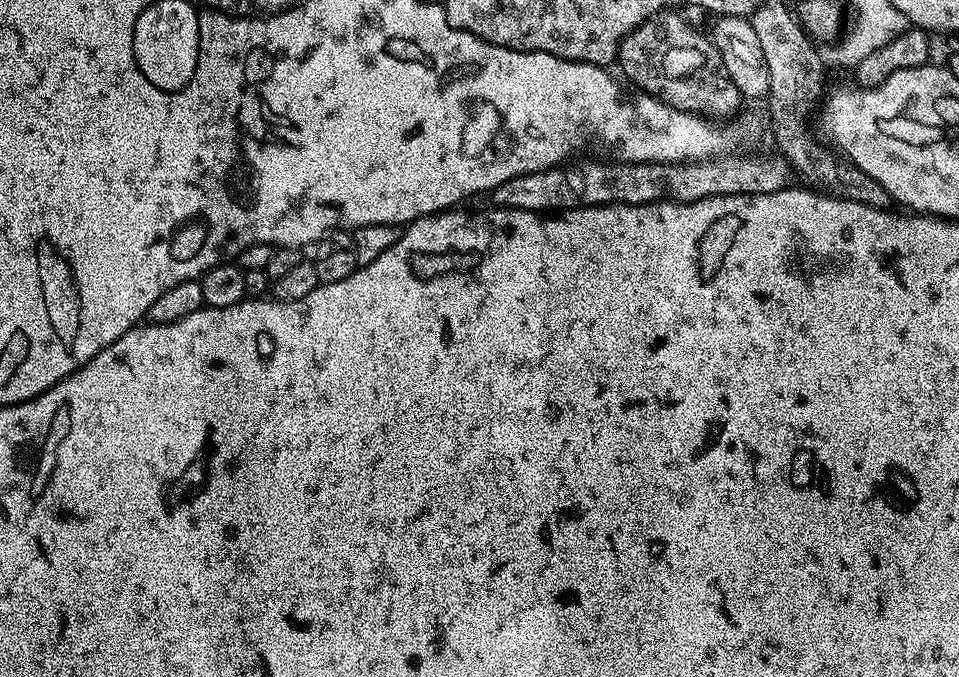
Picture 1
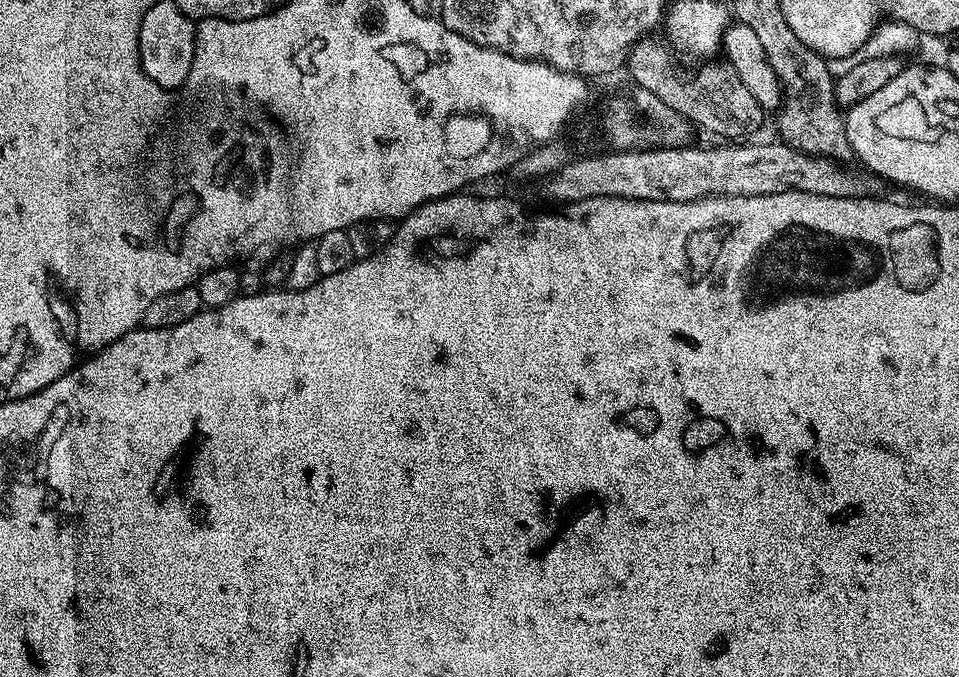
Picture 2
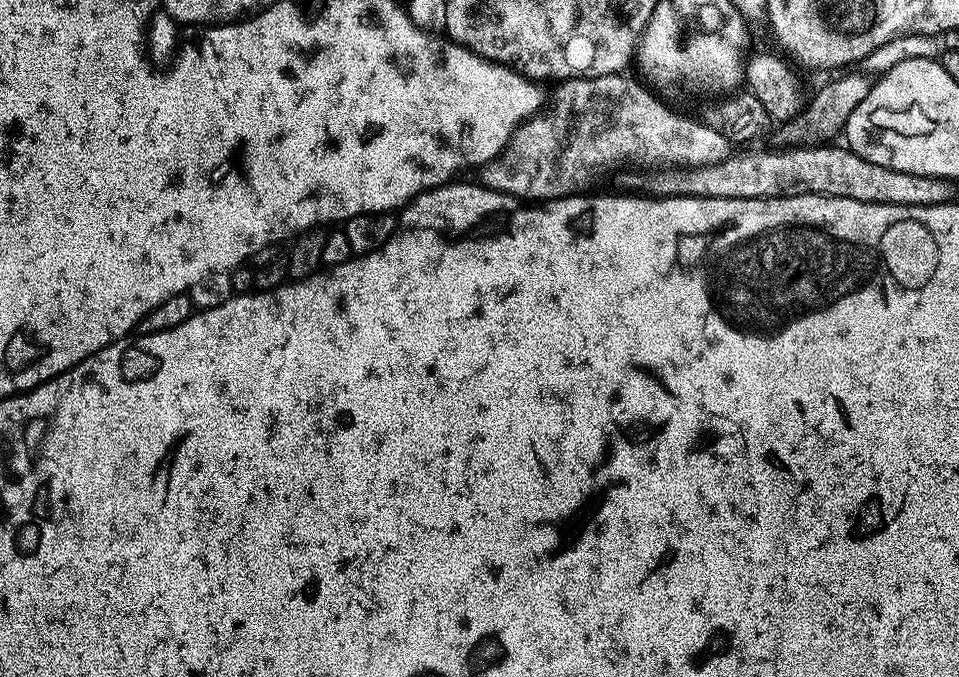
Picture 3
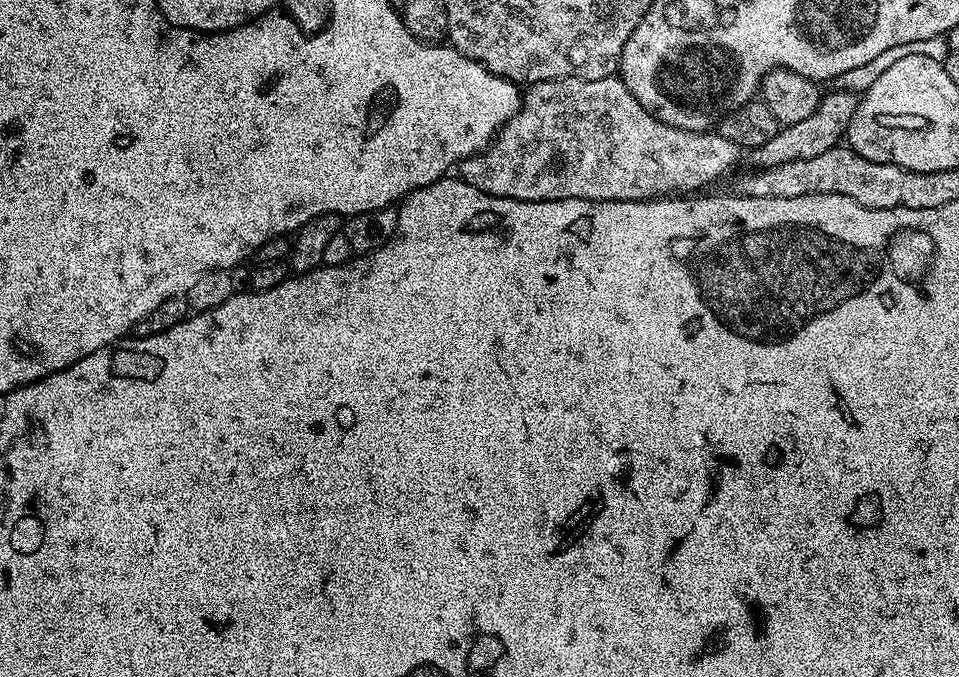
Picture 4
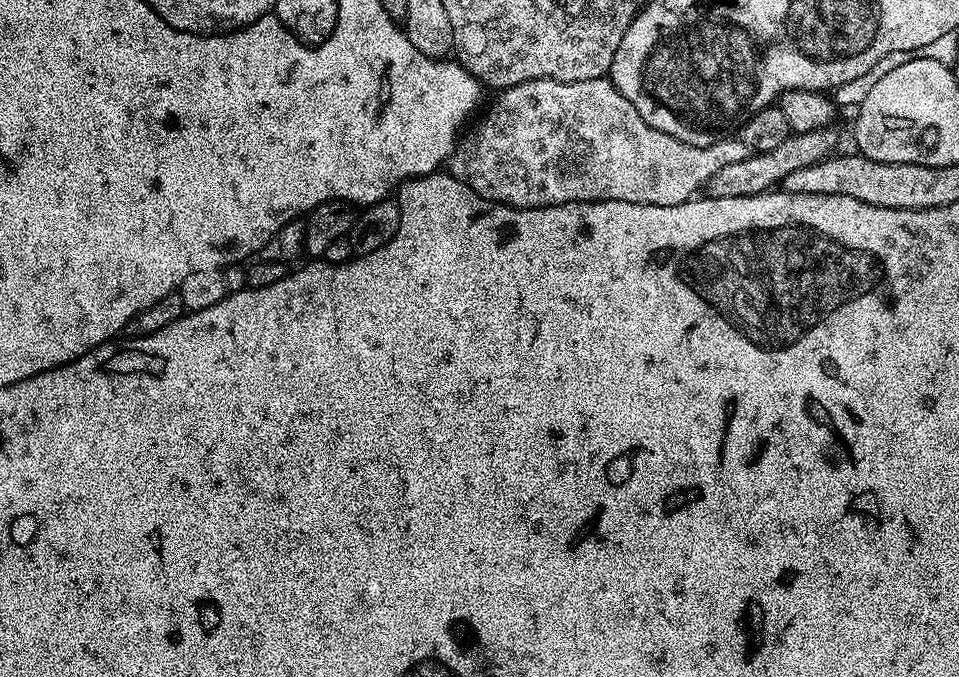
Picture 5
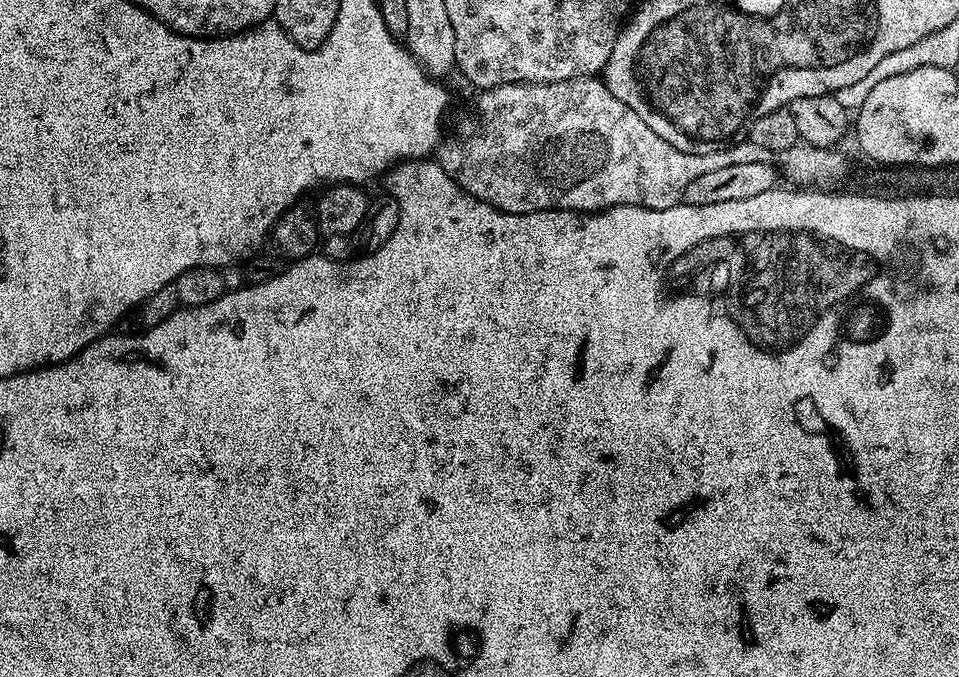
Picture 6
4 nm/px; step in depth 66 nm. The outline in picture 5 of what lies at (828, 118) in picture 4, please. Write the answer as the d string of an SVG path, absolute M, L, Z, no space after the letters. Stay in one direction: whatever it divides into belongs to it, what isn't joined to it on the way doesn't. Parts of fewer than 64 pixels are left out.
M835 127L819 128L809 132L797 132L790 134L774 146L774 150L765 152L753 152L750 158L742 158L742 162L733 162L718 170L706 183L703 191L714 198L742 198L743 196L757 196L763 192L771 192L783 180L786 174L792 174L794 170L802 170L802 166L814 166L820 160L827 160L837 151L836 143L840 136L835 132Z

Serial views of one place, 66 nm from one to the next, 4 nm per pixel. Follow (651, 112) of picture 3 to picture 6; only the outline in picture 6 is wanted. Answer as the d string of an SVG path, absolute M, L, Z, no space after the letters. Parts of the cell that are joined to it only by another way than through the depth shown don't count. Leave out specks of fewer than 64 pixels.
M582 76L578 80L559 80L549 84L503 84L497 88L477 91L475 95L476 108L464 108L457 114L456 121L452 124L452 133L449 136L447 133L441 139L434 156L442 166L442 170L446 170L446 174L450 174L450 178L454 178L454 182L458 182L458 186L462 186L462 190L466 190L474 198L478 198L498 210L510 214L549 212L555 208L578 213L603 212L605 208L613 208L619 204L637 204L643 208L666 210L683 201L686 186L690 186L690 182L694 182L694 178L725 168L725 166L738 166L741 162L769 162L774 156L770 150L762 150L762 146L754 146L754 142L747 138L728 148L714 150L710 154L686 154L682 150L670 146L670 142L666 142L666 138L658 138L658 134L654 134L654 130L650 130L650 126L646 126L646 122L642 122L642 118L638 118L638 114L634 114L634 110L630 110L630 106L626 106L626 102L618 102L618 98L614 98L614 94L610 94L608 85L600 78Z

